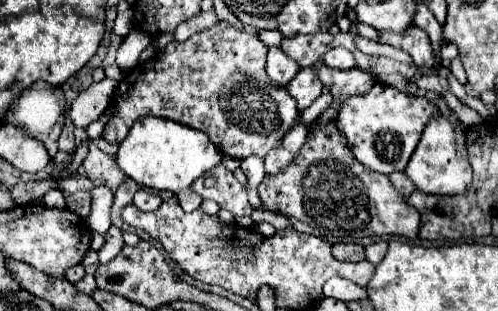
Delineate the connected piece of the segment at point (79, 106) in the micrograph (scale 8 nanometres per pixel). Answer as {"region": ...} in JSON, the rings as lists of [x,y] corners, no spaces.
{"region":[[[104,78],[81,91],[69,109],[75,127],[87,127],[93,123],[108,107],[116,89],[117,81]]]}

